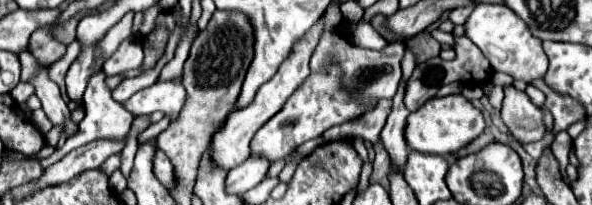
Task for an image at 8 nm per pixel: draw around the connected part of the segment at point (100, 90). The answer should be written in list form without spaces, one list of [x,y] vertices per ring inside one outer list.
[[[99,71],[95,73],[91,79],[89,79],[89,85],[85,89],[85,95],[83,95],[83,109],[85,109],[85,119],[79,123],[79,131],[77,135],[73,135],[73,139],[65,141],[65,145],[57,147],[53,151],[53,155],[49,155],[47,159],[41,159],[41,165],[43,167],[49,167],[53,161],[59,161],[63,155],[67,155],[69,151],[89,143],[89,141],[97,141],[97,139],[111,139],[111,141],[123,141],[131,129],[131,123],[133,123],[133,115],[123,109],[113,97],[111,97],[111,91],[107,89],[105,85],[105,73]]]

